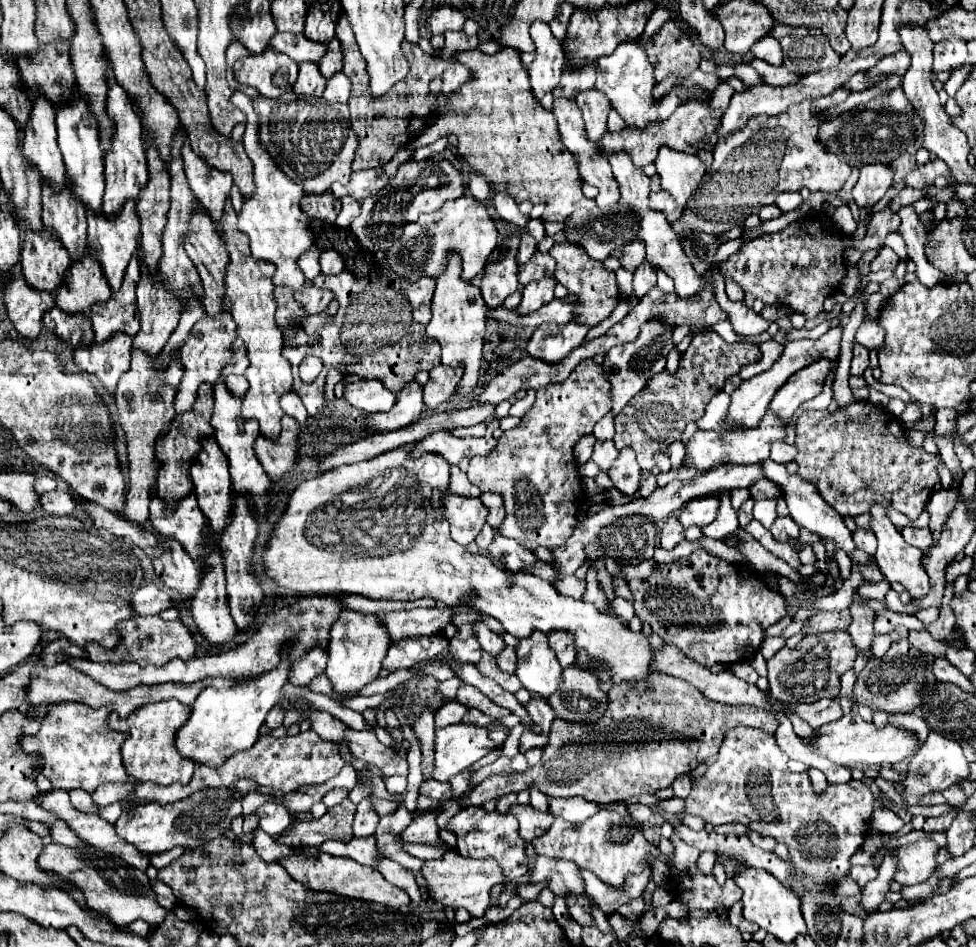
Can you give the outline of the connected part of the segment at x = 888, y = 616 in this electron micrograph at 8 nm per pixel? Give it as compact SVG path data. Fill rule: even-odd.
M890 609L878 611L876 613L876 621L874 621L874 633L882 635L882 633L892 633L896 627L906 627L908 631L922 631L926 629L926 625L922 621L918 621L914 615L904 615L904 613L896 613Z

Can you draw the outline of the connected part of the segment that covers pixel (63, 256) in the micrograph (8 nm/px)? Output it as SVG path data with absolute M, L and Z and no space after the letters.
M28 231L24 235L24 241L22 241L20 265L22 265L22 275L30 287L34 287L36 291L56 293L60 289L62 277L70 265L70 257L68 257L66 249L62 249L62 245L58 245L58 237L54 237L52 233L48 233L48 231L30 233Z

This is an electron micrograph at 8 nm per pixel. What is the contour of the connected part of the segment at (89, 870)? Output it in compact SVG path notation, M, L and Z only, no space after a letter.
M50 843L42 849L42 855L38 859L38 865L46 871L58 873L64 879L72 879L86 897L86 903L90 909L100 913L110 913L110 921L114 921L120 927L126 927L128 923L142 919L148 925L160 925L168 911L158 905L152 885L148 885L148 877L144 871L138 871L124 863L120 857L104 855L102 851L94 851L88 845L80 845L76 849Z

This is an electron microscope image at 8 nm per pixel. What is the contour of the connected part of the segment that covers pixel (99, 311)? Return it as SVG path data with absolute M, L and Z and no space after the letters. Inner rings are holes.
M134 255L126 269L120 291L114 293L104 305L94 305L94 309L90 311L96 343L106 341L114 333L126 333L130 337L138 333L140 325L138 325L138 307L136 307L136 295L134 295L138 281L140 281L140 267Z

